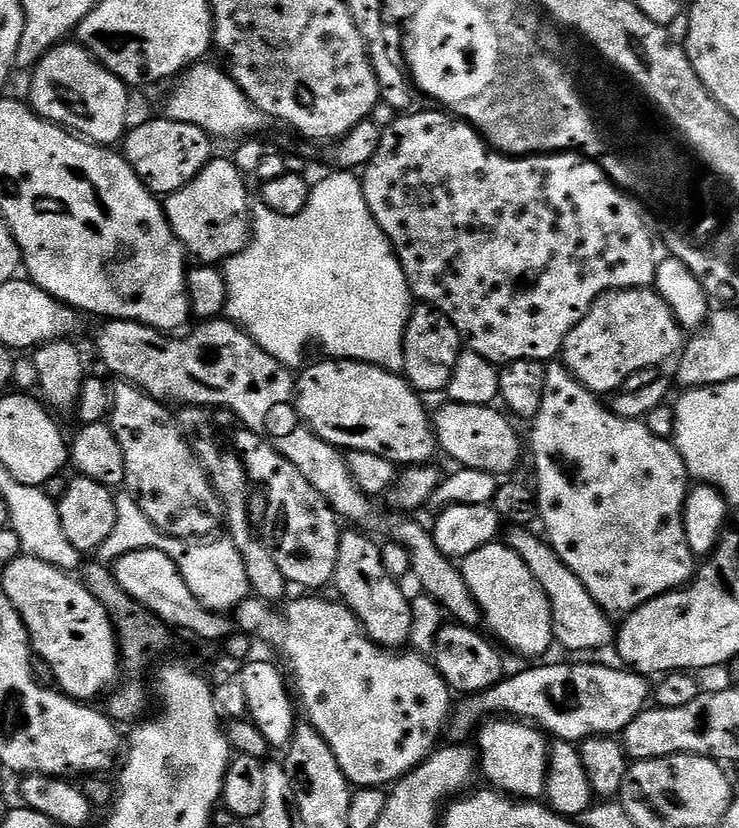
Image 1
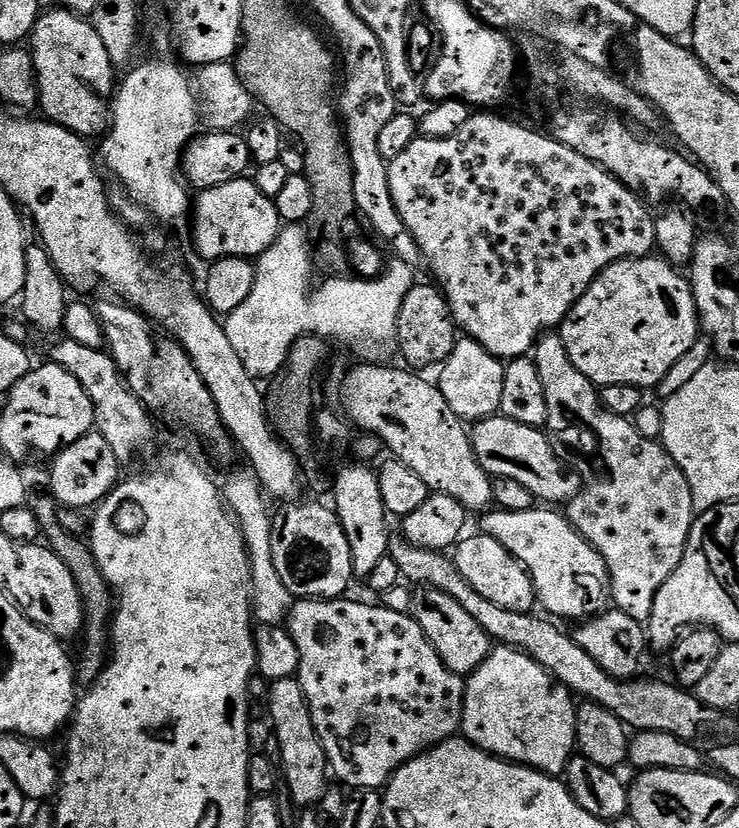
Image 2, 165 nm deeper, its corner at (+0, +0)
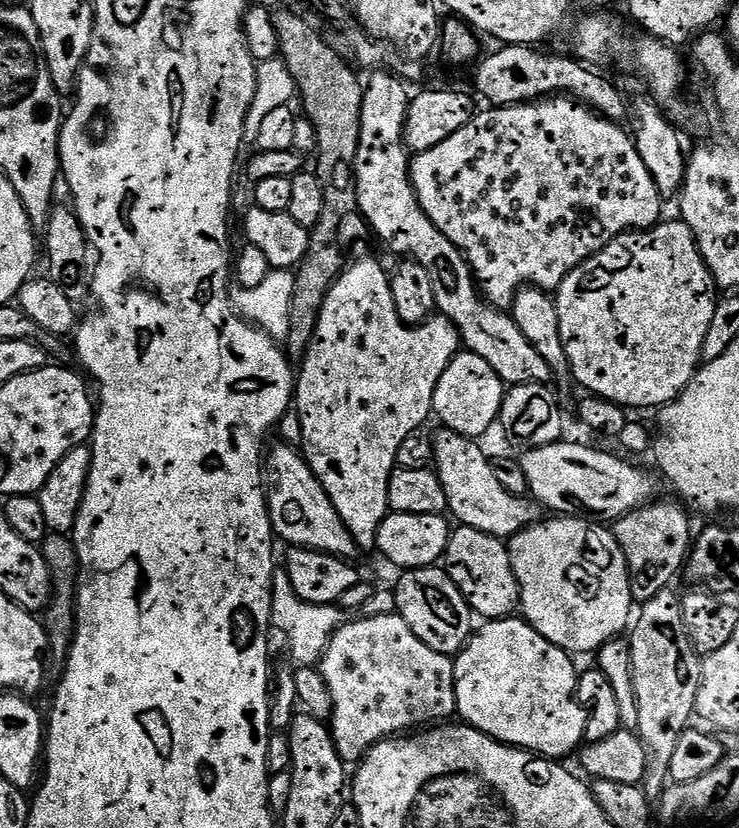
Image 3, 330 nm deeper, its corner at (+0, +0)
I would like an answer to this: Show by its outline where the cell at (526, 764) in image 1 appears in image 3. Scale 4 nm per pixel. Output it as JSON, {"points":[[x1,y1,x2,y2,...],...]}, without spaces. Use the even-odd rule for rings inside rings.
{"points":[[505,618,485,623,485,628,455,657,456,710,459,719,470,728,477,728,492,736,501,744,522,748,540,758,563,761,585,743,586,710,576,698,578,668,572,665,573,657,551,644,538,630,534,630,523,618]]}

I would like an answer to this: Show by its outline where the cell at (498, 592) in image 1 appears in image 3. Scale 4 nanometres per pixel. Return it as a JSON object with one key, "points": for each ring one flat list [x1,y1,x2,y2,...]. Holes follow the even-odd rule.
{"points":[[457,527,448,537,447,560,448,577,467,598,468,605,477,617,488,616,484,618,489,621,503,620,520,608,520,587,510,566,507,543,501,537,491,536,482,530]]}

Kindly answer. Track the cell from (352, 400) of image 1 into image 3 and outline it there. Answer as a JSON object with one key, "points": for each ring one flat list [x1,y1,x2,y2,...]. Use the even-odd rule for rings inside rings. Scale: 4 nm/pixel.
{"points":[[440,430,432,444,432,452,436,455,434,471,446,490,447,511,452,512,451,519,456,519,457,525,501,538,517,536,522,529,537,523,537,505,531,499,507,492,498,478,494,478,490,456,476,444,479,443,475,439,447,430]]}

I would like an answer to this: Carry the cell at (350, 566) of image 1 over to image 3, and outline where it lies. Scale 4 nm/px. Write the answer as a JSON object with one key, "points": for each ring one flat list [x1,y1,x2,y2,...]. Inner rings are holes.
{"points":[[360,260,357,264,349,263,345,267,344,273,334,281,332,288,326,294,326,302,320,305,320,317,318,326,314,330,314,338,310,342,308,353,305,354,299,365,298,375,294,380,294,412,300,415,300,436,304,439,302,455,308,461,310,470,318,478,318,482,322,482,330,502,334,502,334,510,338,510,342,522,346,522,346,530,350,530,357,549,370,548,372,550,376,548,378,530,390,511,388,487,390,478,398,467,396,459,400,456,400,447,427,422,428,416,430,420,433,415,432,403,434,402,434,390,438,386,438,378,442,378,442,370,446,370,446,366,450,366,450,362,456,353,461,351,461,348,458,330,444,316,433,315,419,326,406,325,402,322,402,318,398,318,398,310,394,310,389,273,387,271,384,273,383,266,376,260]]}

